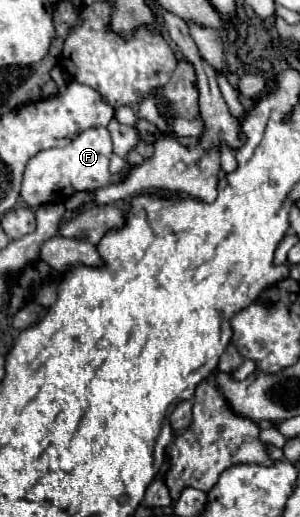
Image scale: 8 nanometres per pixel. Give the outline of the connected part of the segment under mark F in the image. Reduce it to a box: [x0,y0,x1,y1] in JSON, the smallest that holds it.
[21,127,113,207]

